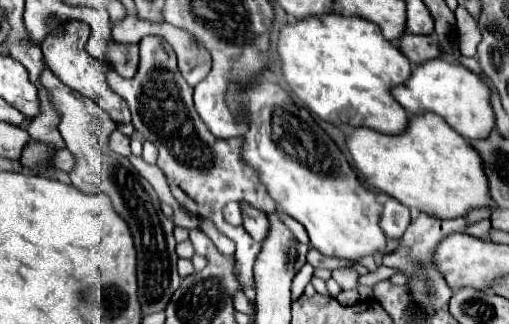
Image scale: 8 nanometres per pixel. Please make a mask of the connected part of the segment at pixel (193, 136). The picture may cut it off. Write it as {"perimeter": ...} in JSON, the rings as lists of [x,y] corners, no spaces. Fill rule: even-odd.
{"perimeter":[[[155,35],[143,37],[139,47],[141,59],[137,75],[131,81],[109,81],[109,85],[129,103],[133,127],[159,149],[157,165],[167,175],[167,181],[179,203],[183,205],[183,195],[187,195],[191,205],[195,207],[195,215],[211,217],[217,229],[235,241],[235,245],[239,247],[239,259],[235,263],[237,277],[243,283],[247,297],[255,299],[253,263],[259,253],[259,243],[251,241],[251,235],[243,227],[229,225],[223,219],[221,209],[229,201],[247,201],[257,209],[271,213],[275,209],[275,201],[261,183],[259,173],[255,173],[255,169],[251,169],[241,157],[243,137],[217,139],[207,129],[207,125],[193,107],[193,87],[183,79],[173,49],[163,45],[163,41]]]}

